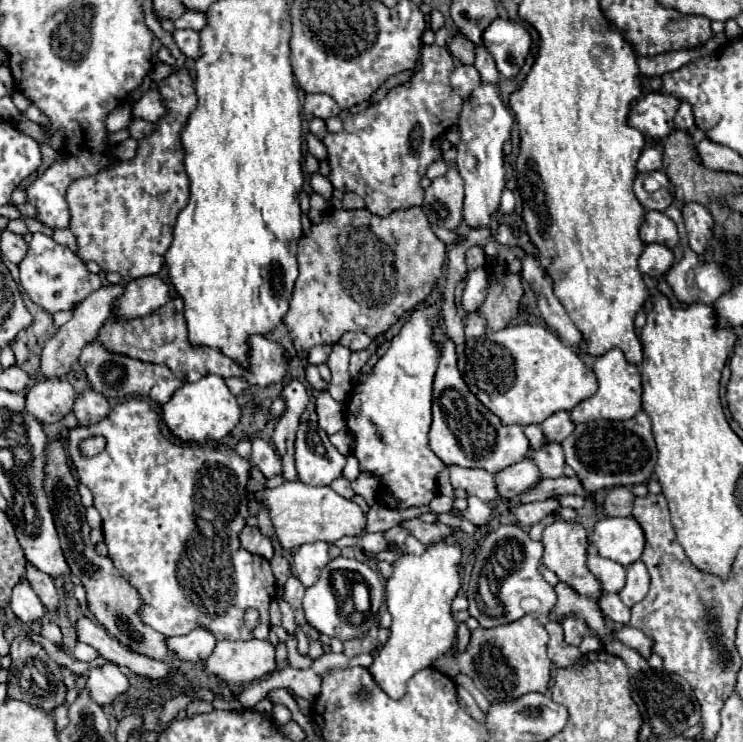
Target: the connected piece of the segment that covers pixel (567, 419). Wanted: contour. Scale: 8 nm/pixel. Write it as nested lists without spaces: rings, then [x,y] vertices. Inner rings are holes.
[[[558,411],[552,417],[548,417],[540,427],[544,431],[544,439],[546,441],[562,443],[574,431],[576,425],[572,423],[572,417],[570,417],[568,411]]]

